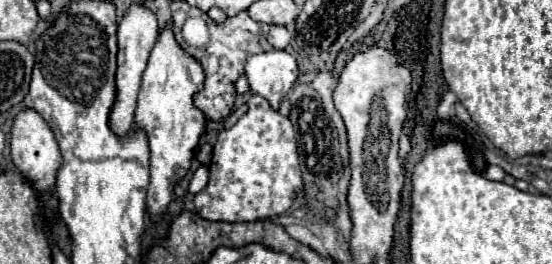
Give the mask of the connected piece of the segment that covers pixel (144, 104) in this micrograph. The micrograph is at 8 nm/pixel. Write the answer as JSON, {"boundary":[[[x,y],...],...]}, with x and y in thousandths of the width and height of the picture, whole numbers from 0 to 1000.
{"boundary":[[[303,95],[274,193],[245,413],[245,481],[263,496],[274,564],[274,701],[266,723],[266,799],[281,845],[303,799],[317,701],[342,648],[361,519],[371,496],[371,436],[350,398],[350,352],[364,345],[368,299],[371,292],[361,231],[342,216],[321,170],[310,95]]]}

